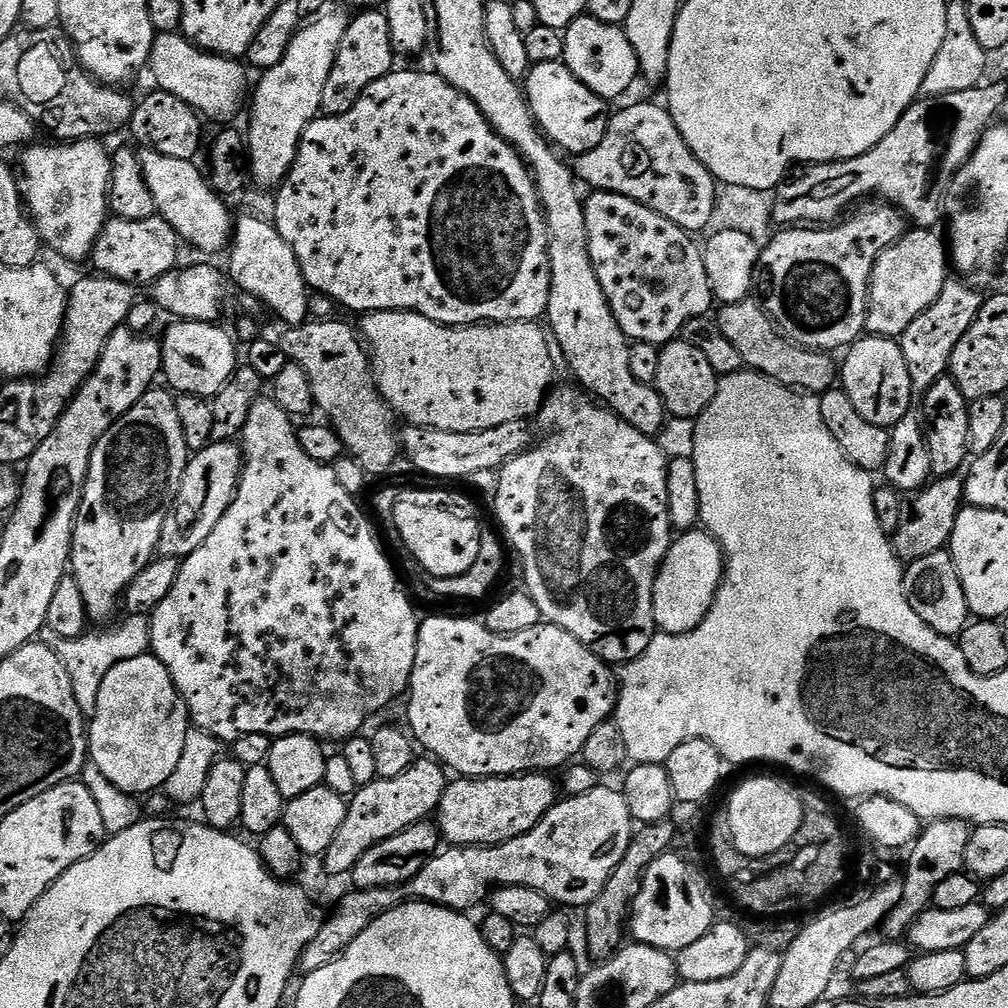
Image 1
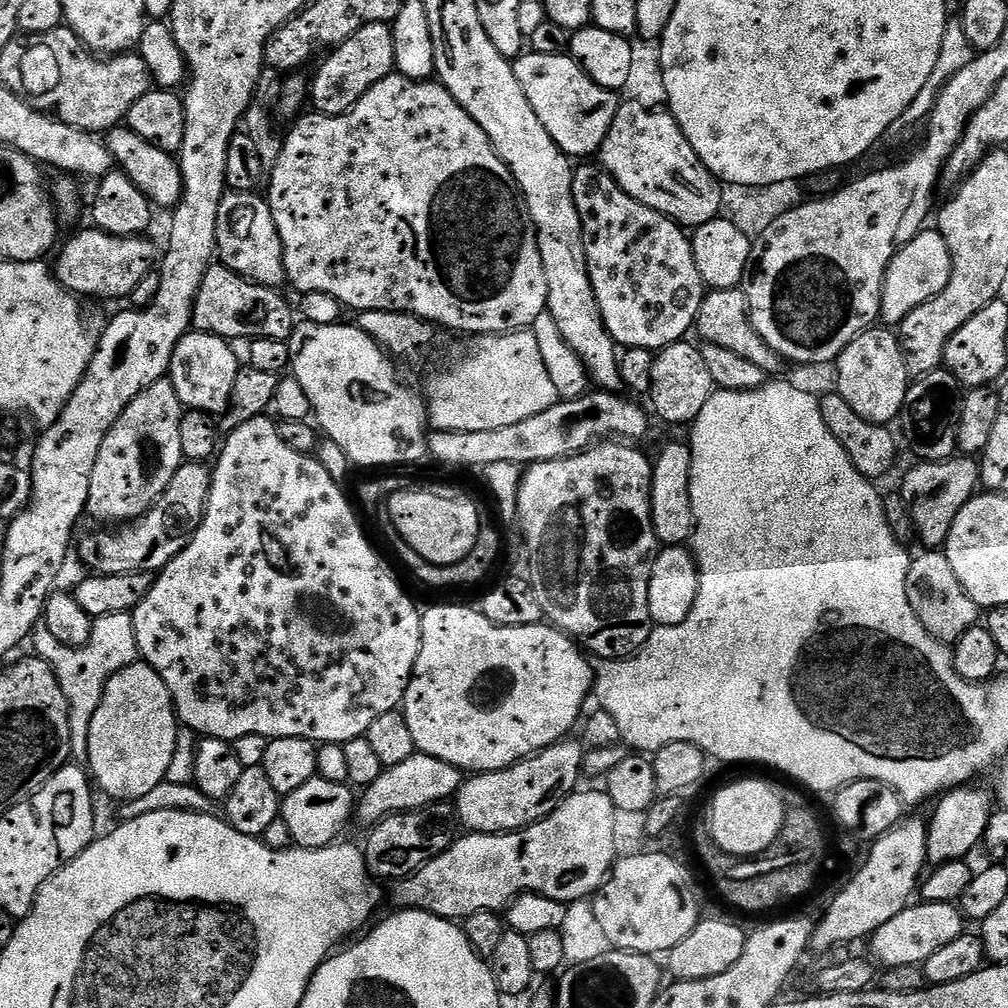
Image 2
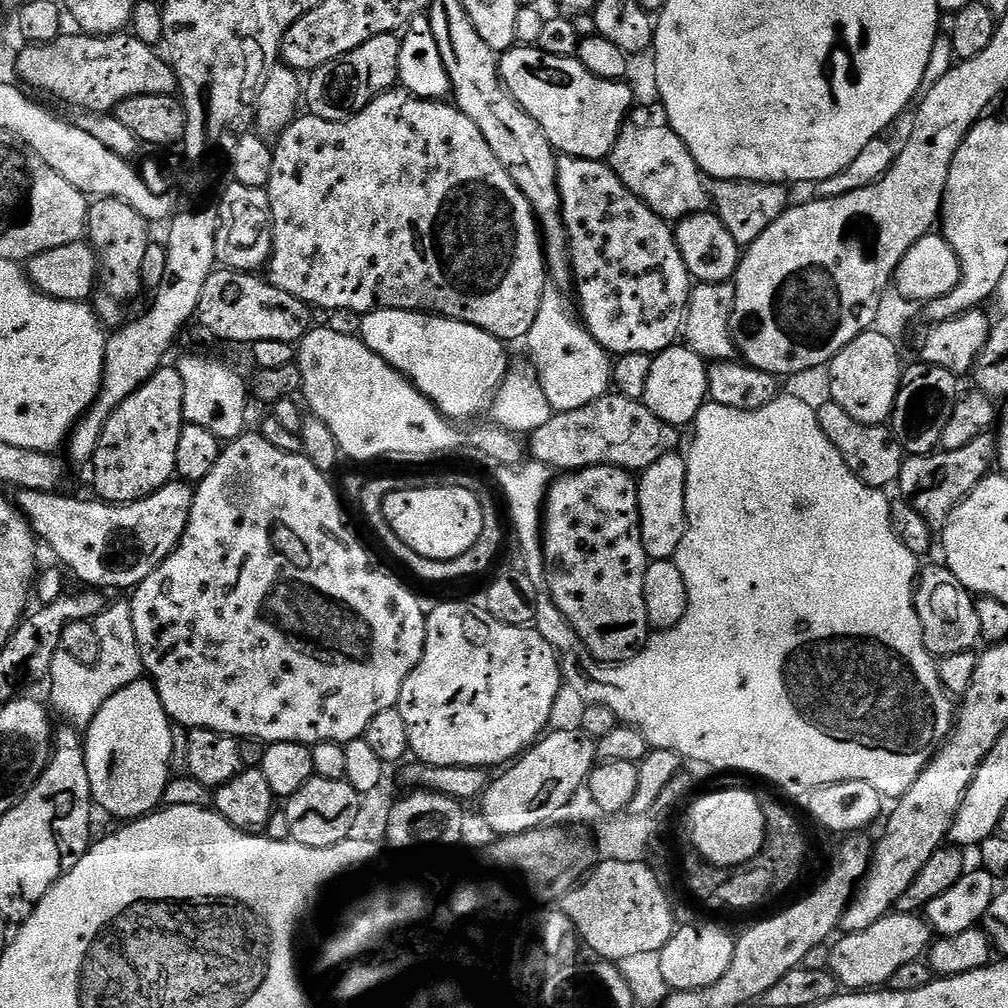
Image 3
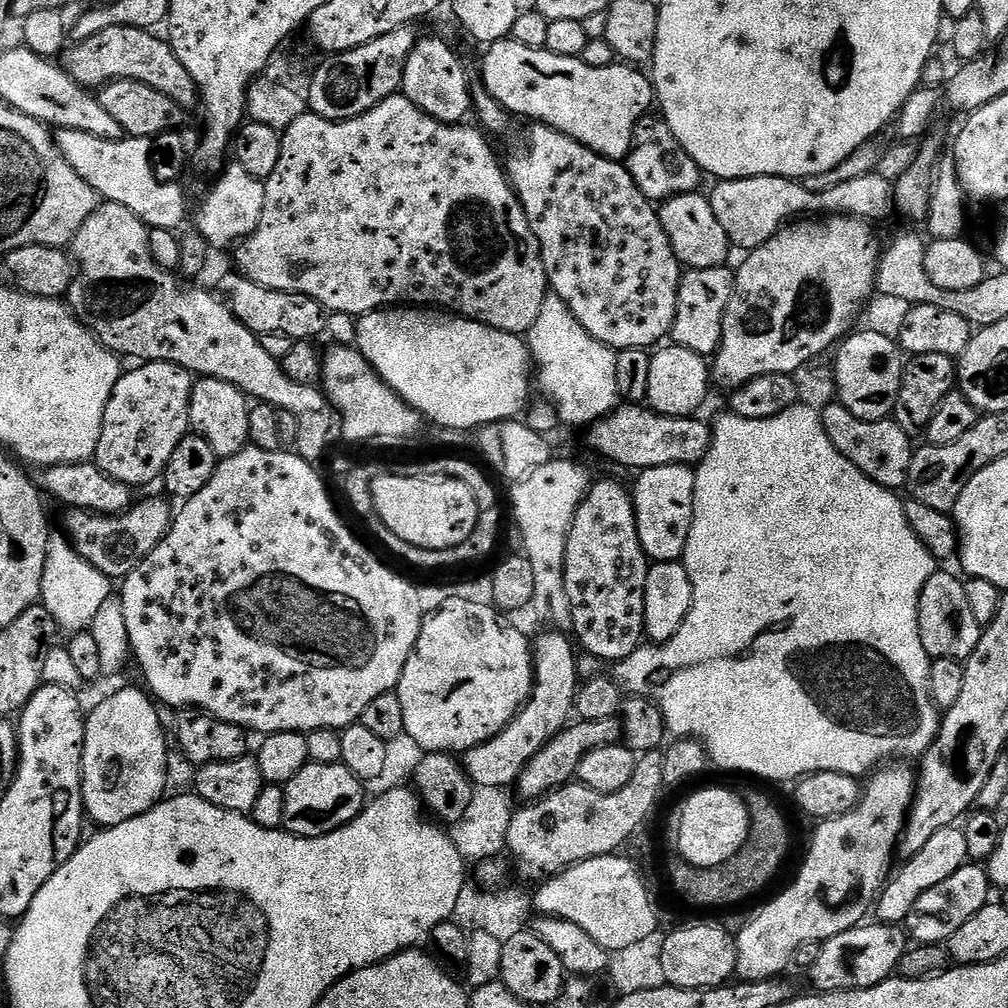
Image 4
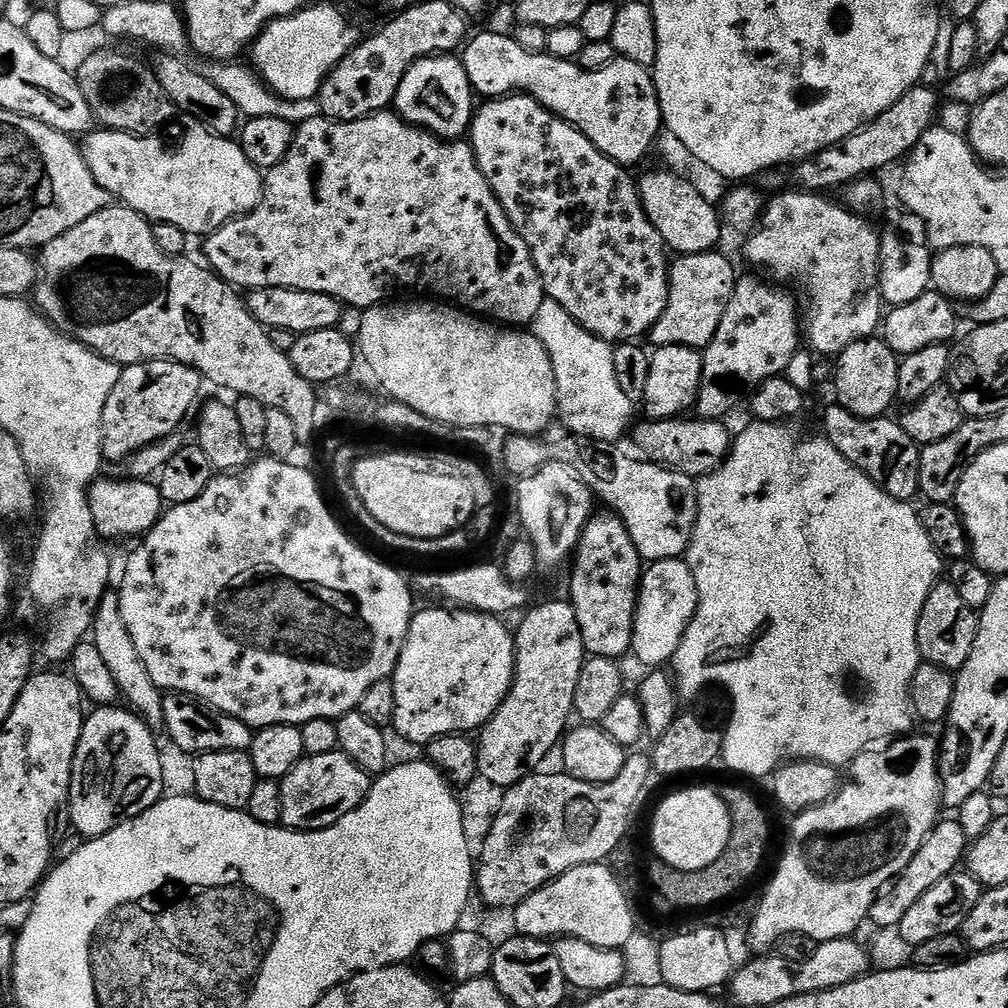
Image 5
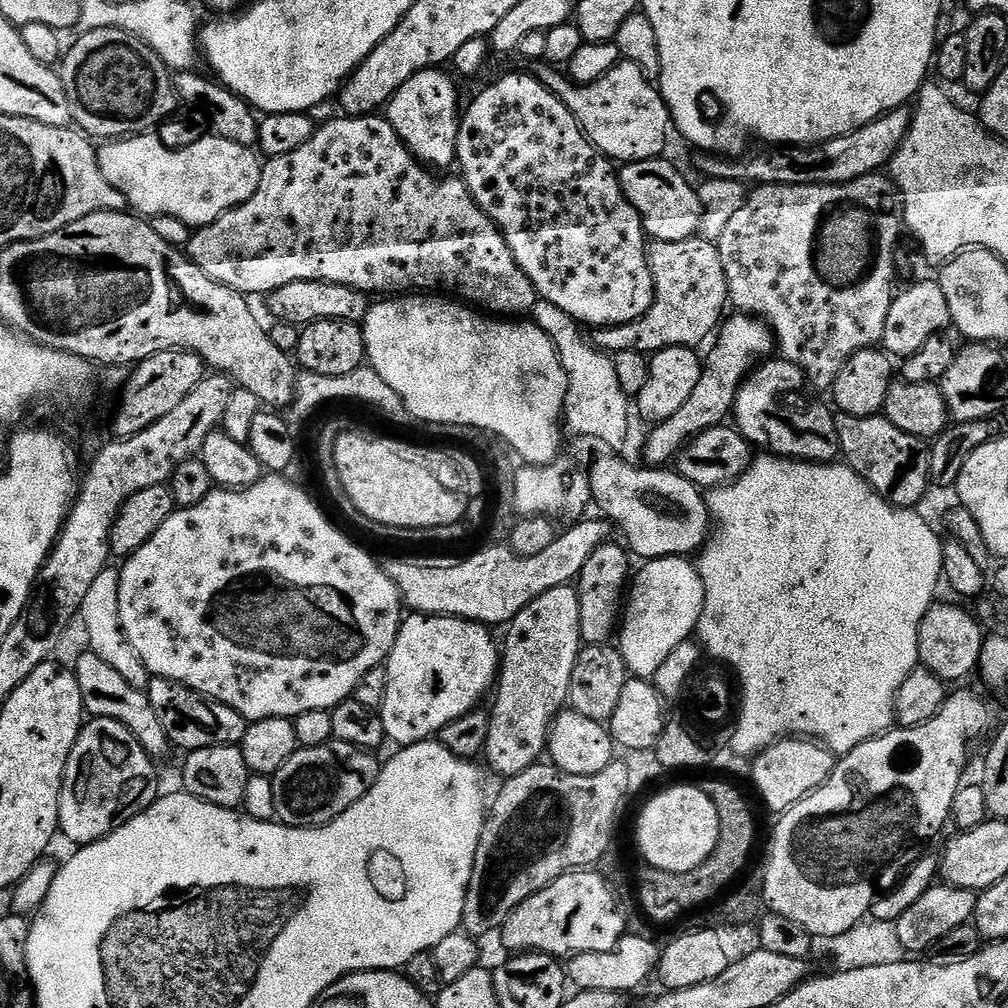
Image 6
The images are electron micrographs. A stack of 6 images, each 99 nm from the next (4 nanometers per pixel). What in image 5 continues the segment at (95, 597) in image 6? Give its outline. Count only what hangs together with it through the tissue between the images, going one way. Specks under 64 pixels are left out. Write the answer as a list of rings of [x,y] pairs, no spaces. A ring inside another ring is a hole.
[[[110,590],[100,599],[93,624],[92,643],[105,659],[107,669],[110,670],[111,677],[119,687],[120,696],[129,701],[126,702],[144,719],[145,724],[154,734],[163,733],[167,729],[164,694],[150,678],[146,666],[142,665],[138,650],[135,649],[134,640],[131,638],[130,632],[126,630],[126,624],[121,616],[120,595],[117,591]]]

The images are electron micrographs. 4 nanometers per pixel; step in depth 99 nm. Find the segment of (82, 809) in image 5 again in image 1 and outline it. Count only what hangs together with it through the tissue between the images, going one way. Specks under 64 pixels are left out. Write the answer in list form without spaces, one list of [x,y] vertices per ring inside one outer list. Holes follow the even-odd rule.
[[[145,654],[120,661],[103,679],[96,712],[90,716],[91,763],[118,790],[143,797],[143,792],[163,789],[166,778],[174,774],[174,766],[182,758],[182,746],[186,746],[189,727],[186,702],[174,686],[170,670],[162,666],[158,657]]]

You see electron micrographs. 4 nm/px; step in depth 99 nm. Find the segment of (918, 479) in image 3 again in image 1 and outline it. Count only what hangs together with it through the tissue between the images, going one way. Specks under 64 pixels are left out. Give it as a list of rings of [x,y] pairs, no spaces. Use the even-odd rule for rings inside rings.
[[[959,475],[941,476],[925,484],[907,501],[906,518],[890,537],[896,557],[909,565],[918,558],[926,558],[926,554],[945,551],[951,545],[954,522],[964,503],[964,481]]]

